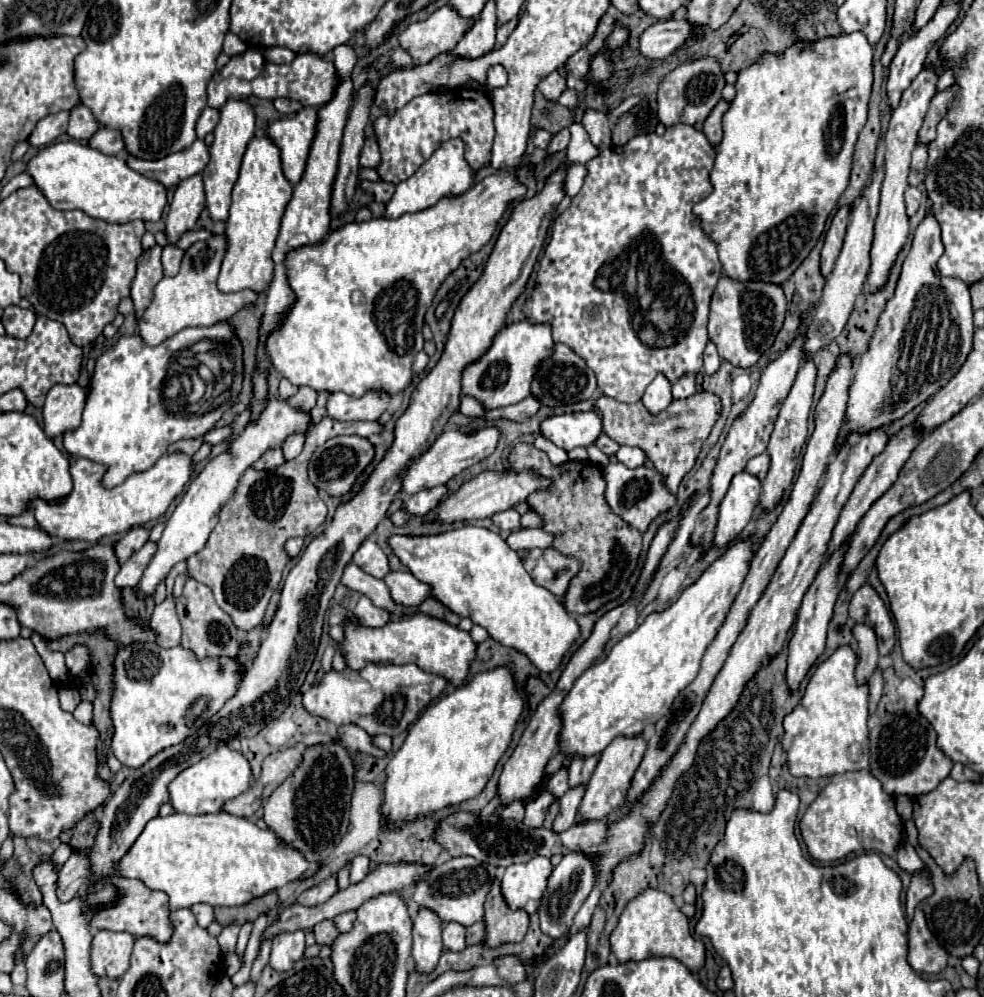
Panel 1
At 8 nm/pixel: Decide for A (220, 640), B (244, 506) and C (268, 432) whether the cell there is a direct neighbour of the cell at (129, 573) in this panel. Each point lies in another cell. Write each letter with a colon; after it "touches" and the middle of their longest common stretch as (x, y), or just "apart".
A: apart
B: apart
C: touches (147, 565)

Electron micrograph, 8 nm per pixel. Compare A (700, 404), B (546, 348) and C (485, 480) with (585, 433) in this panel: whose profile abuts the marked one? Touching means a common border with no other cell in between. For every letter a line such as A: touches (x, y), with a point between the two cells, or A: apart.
A: touches (601, 420)
B: apart
C: apart

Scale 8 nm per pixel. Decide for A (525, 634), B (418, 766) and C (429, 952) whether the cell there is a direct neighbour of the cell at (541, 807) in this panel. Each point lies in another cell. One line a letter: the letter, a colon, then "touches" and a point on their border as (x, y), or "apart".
A: apart
B: apart
C: apart

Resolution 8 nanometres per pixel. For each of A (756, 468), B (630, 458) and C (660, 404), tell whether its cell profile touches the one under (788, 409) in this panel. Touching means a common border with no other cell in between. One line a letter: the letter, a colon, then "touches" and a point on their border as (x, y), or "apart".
A: touches (769, 464)
B: apart
C: apart

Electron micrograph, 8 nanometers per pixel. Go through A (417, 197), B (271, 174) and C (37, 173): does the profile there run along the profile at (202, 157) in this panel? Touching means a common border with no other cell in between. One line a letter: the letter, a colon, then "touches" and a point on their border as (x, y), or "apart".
A: apart
B: apart
C: touches (142, 174)

